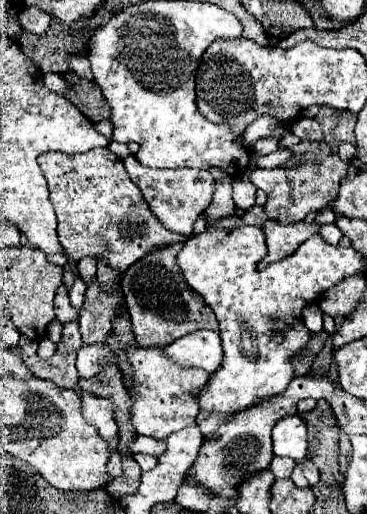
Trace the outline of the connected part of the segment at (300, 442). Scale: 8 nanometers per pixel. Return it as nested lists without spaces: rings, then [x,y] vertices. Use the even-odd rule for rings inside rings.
[[[299,414],[283,416],[273,426],[273,452],[275,456],[287,456],[303,460],[307,454],[307,426]]]

